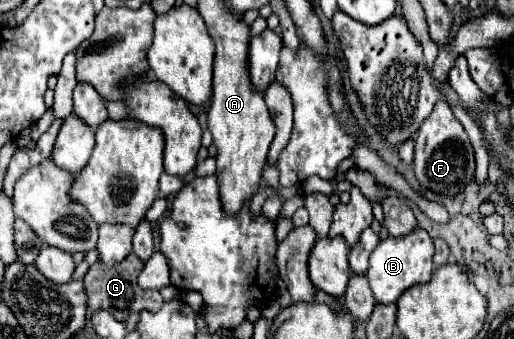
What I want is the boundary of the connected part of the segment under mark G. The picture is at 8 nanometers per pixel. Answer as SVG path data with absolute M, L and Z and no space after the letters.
M130 253L120 265L116 267L106 267L104 263L96 261L90 271L84 277L84 285L86 285L86 293L88 293L88 319L92 317L92 313L96 313L98 309L106 309L108 313L112 313L118 321L124 321L130 313L136 311L158 311L162 307L162 295L158 291L152 289L142 289L138 285L138 275L144 267L144 261L140 261L140 257L136 257L134 253Z

